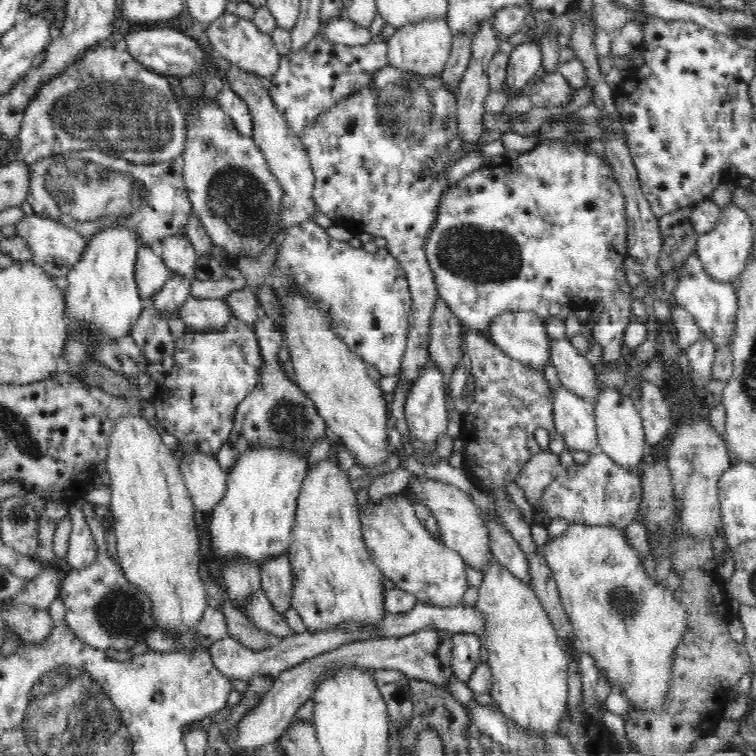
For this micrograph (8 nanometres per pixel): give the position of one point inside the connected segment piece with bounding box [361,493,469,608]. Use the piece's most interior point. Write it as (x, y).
(400, 547)

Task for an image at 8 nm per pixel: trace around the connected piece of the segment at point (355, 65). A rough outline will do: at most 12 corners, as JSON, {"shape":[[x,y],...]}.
{"shape":[[318,34],[281,56],[269,92],[292,132],[388,65]]}

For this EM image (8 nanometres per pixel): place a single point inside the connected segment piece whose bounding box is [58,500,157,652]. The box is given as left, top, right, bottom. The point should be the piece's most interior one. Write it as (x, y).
(105, 610)

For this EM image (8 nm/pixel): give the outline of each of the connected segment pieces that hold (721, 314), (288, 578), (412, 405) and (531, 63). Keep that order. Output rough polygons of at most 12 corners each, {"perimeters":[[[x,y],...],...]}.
{"perimeters":[[[684,258],[672,293],[716,348],[731,346],[736,287]],[[282,553],[261,564],[261,589],[274,609],[291,608],[292,567]],[[429,359],[404,404],[411,435],[447,432],[445,382]],[[516,45],[509,55],[506,82],[518,94],[542,68],[541,45]]]}

